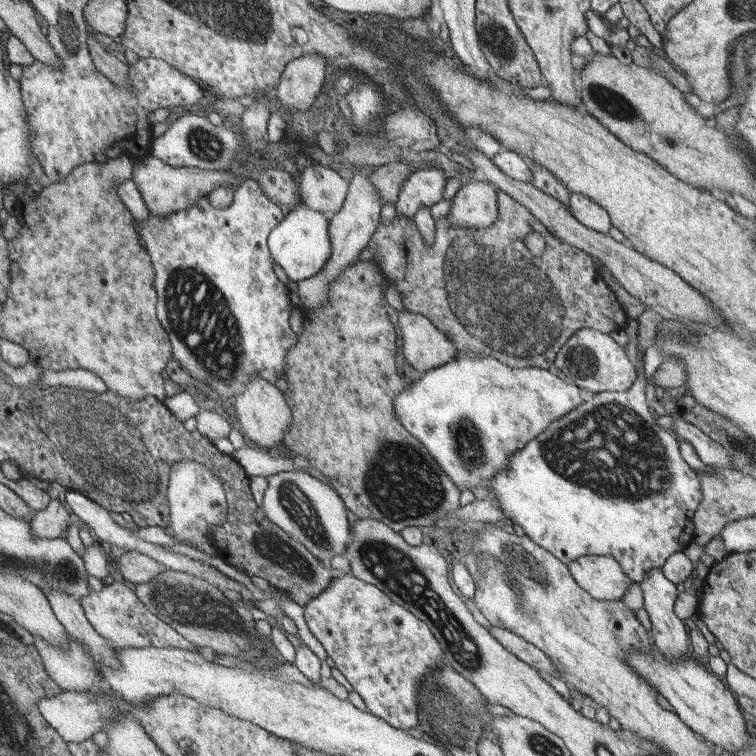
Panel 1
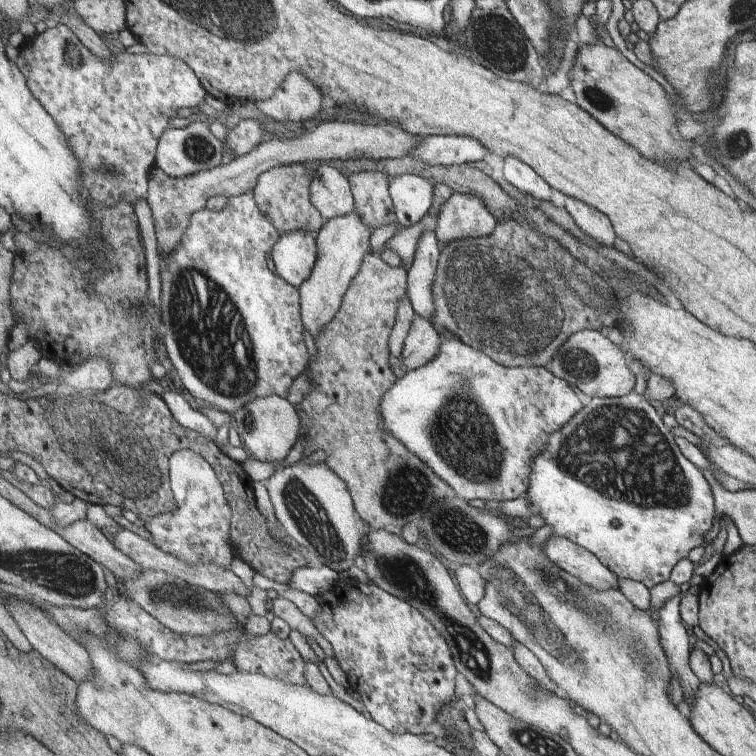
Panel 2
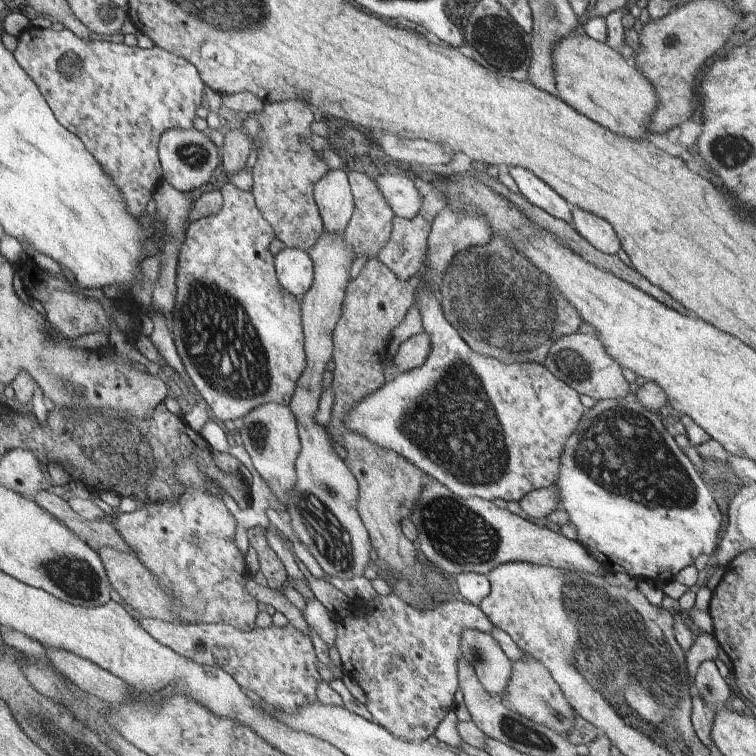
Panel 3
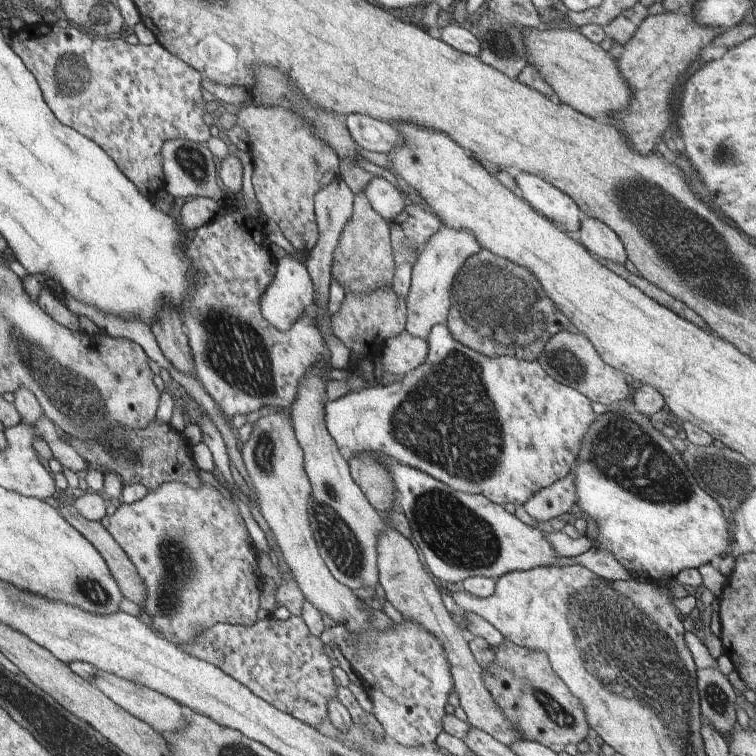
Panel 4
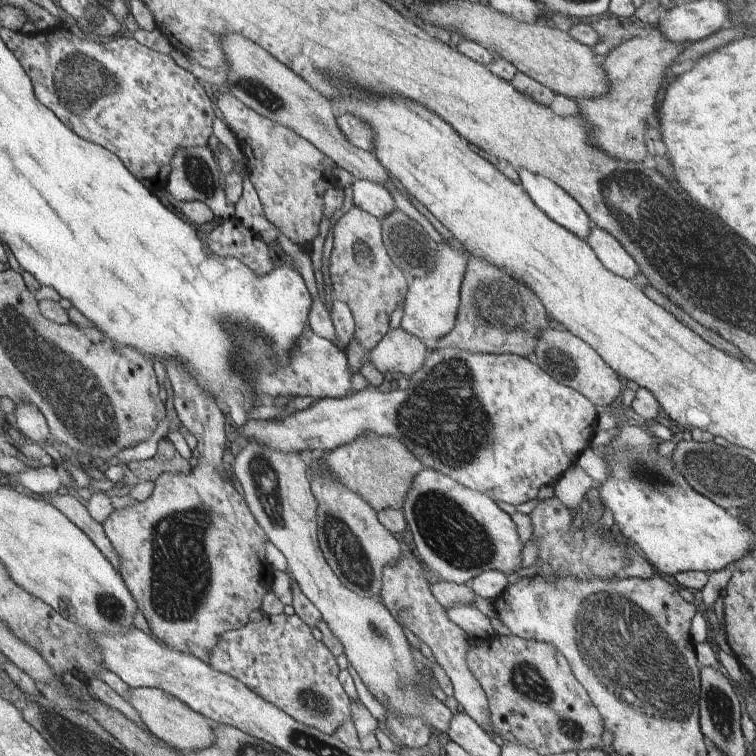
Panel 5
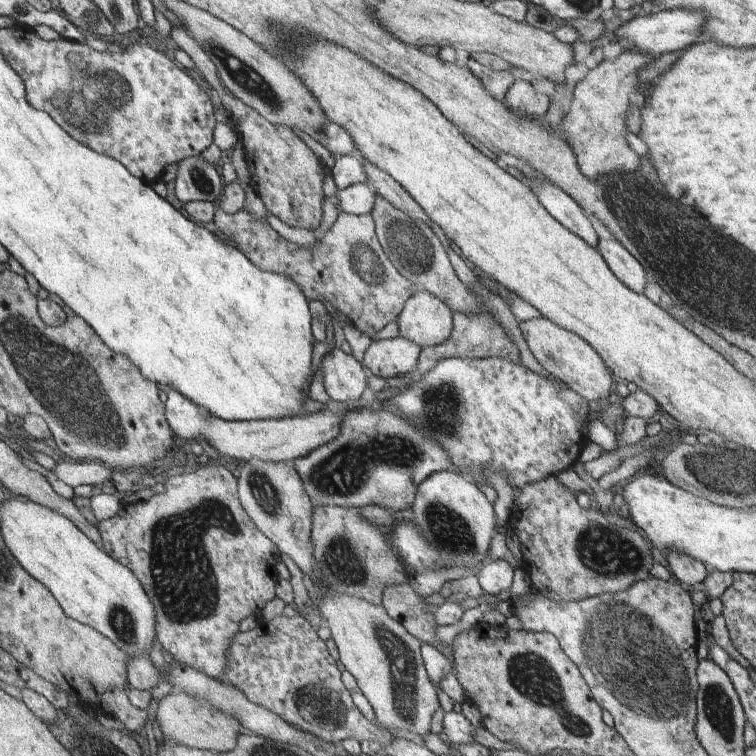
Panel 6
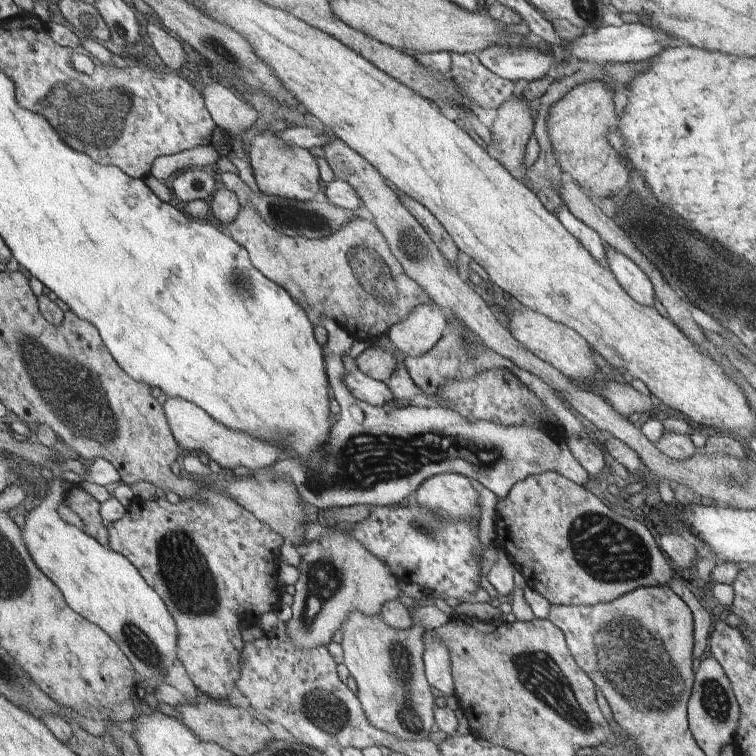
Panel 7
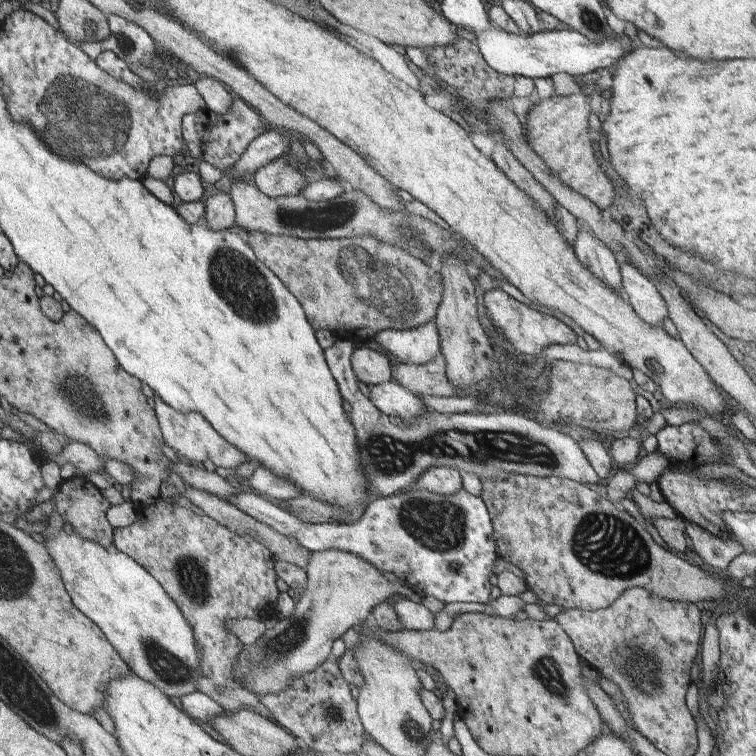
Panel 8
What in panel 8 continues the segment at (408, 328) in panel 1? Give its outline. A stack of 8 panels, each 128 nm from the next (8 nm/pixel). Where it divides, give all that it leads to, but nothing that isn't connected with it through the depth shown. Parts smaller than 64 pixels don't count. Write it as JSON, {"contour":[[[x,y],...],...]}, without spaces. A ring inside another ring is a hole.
{"contour":[[[365,344],[356,345],[351,356],[351,368],[355,376],[366,385],[377,386],[393,381],[391,364],[386,355],[366,347]]]}

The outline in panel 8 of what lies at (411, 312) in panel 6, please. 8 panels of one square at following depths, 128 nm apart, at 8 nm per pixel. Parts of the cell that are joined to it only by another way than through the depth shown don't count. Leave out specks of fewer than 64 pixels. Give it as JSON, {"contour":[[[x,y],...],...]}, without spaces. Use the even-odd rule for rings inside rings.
{"contour":[[[430,320],[418,328],[387,329],[374,339],[399,363],[426,364],[438,356],[442,348],[439,326]]]}

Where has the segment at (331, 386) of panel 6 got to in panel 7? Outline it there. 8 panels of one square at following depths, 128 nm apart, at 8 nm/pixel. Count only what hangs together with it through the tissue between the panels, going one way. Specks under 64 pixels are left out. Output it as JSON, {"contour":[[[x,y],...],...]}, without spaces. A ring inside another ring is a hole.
{"contour":[[[360,369],[352,374],[347,373],[344,384],[360,400],[366,401],[371,405],[376,405],[377,407],[384,406],[390,400],[396,400],[385,382],[369,377],[367,373],[363,373]]]}

